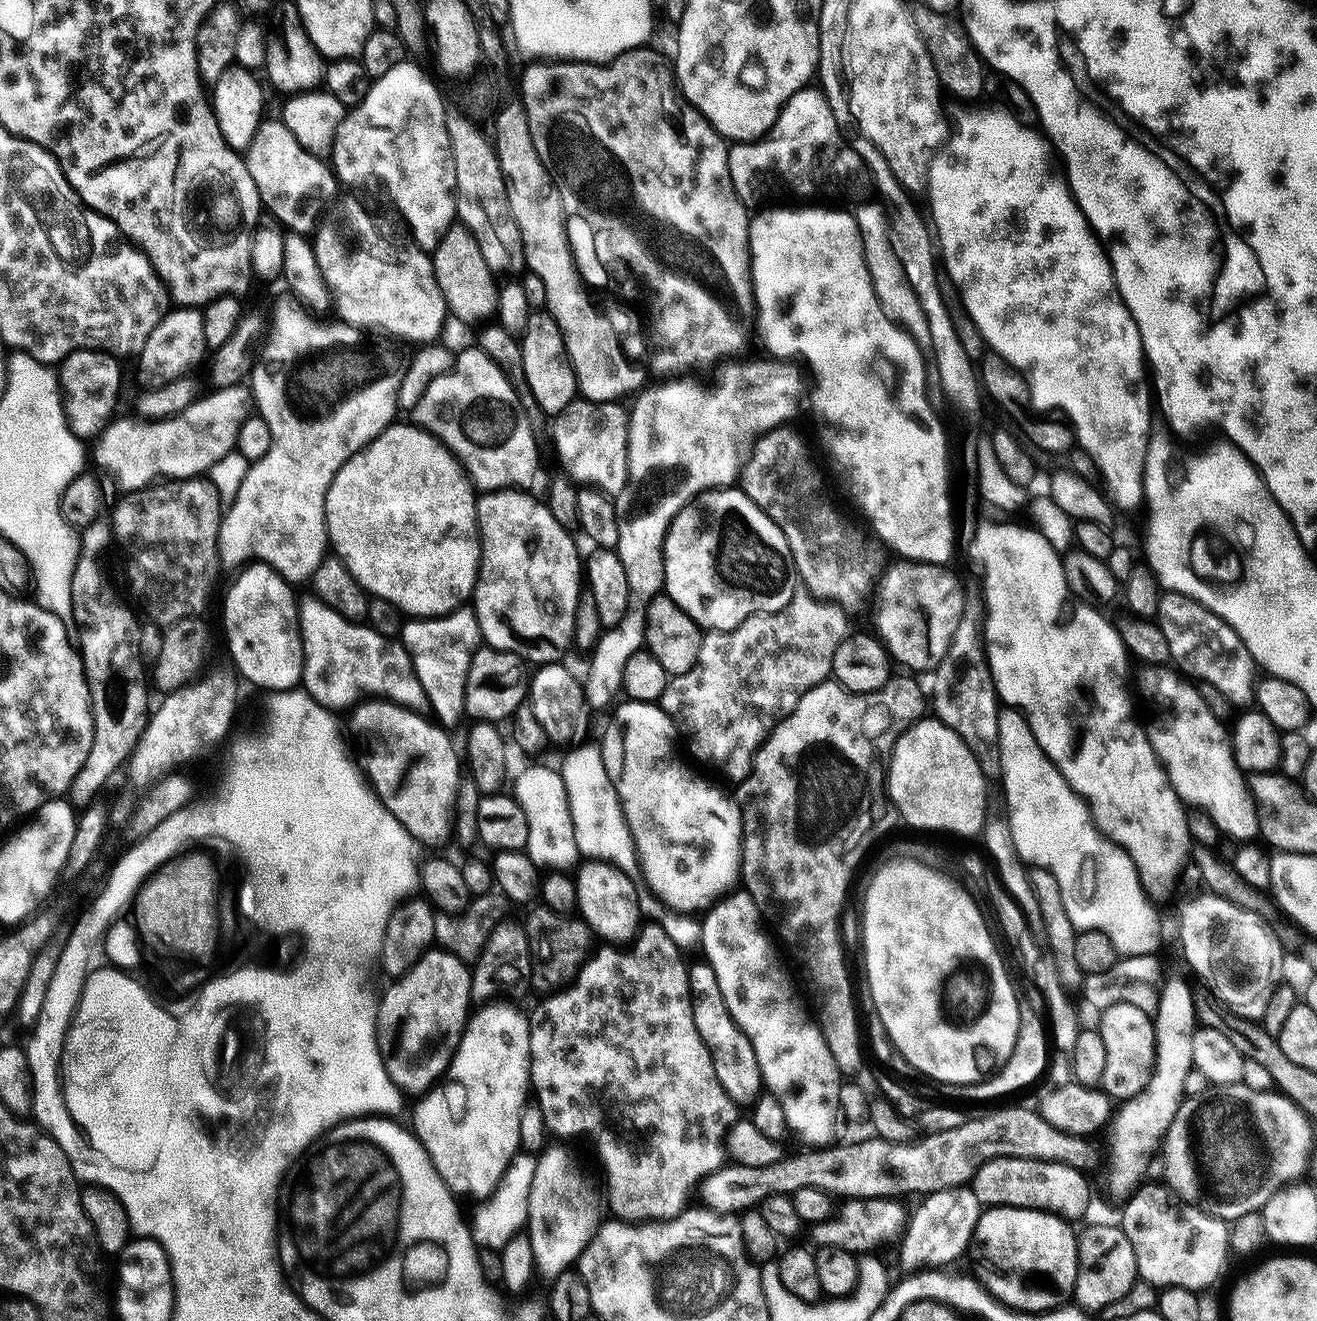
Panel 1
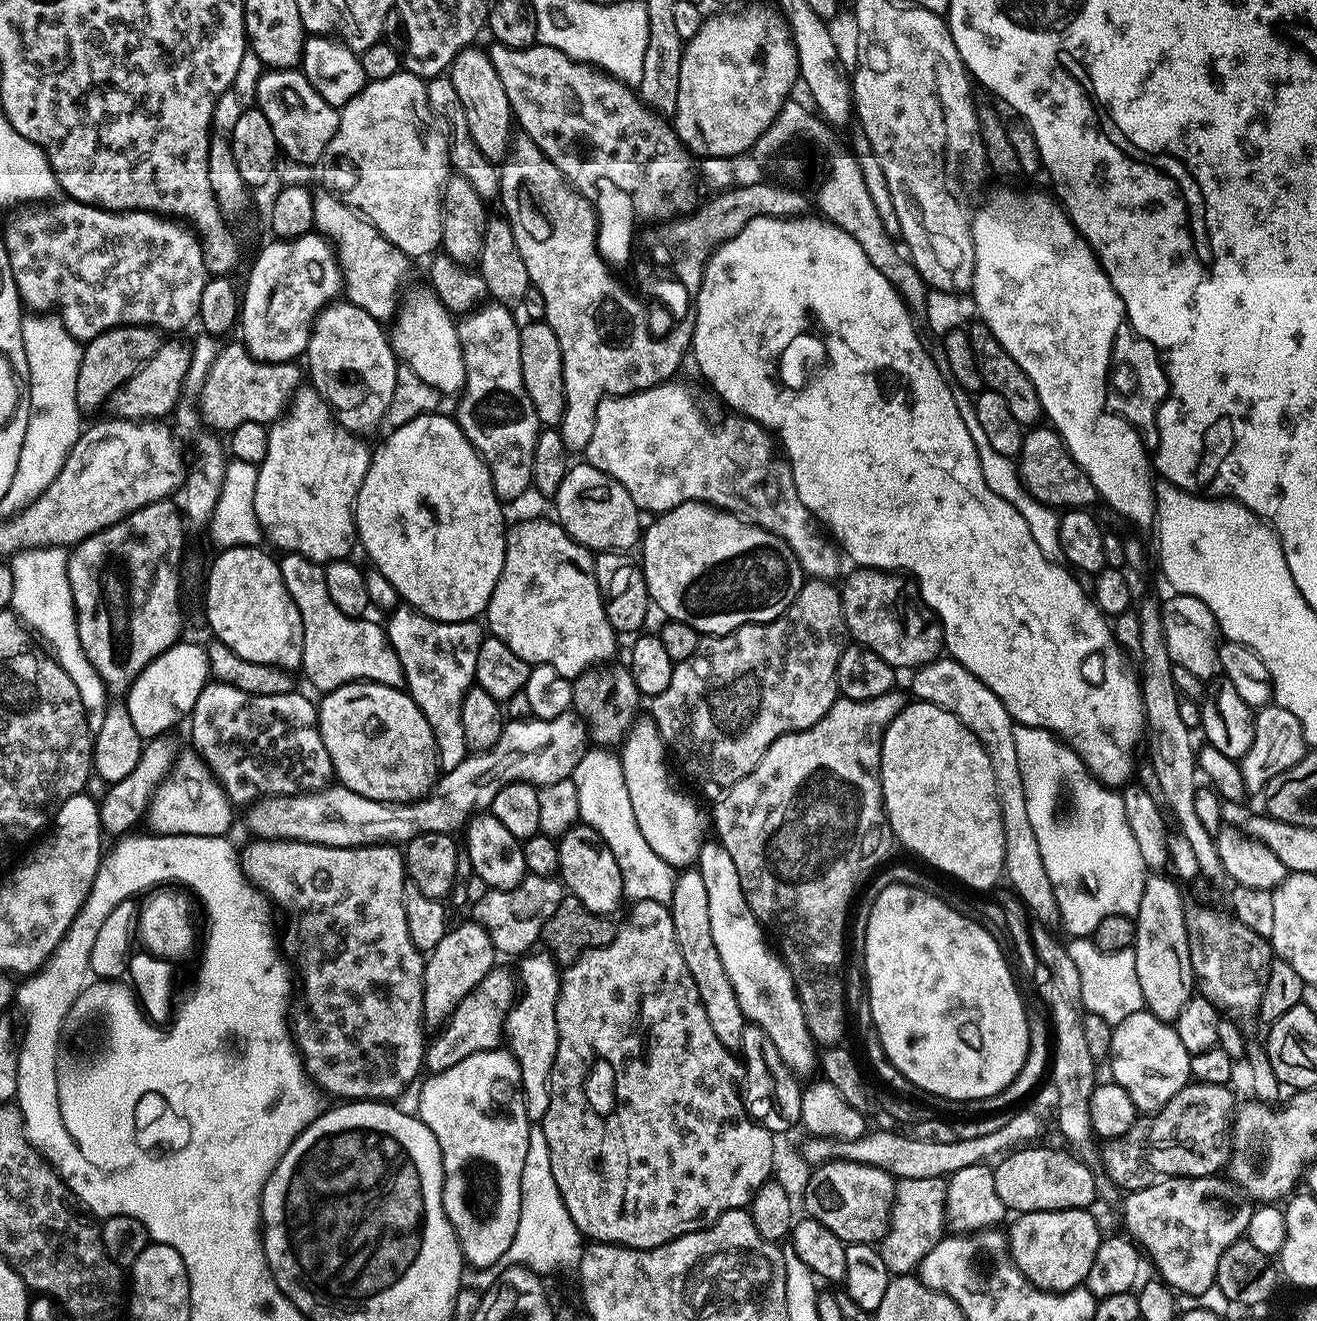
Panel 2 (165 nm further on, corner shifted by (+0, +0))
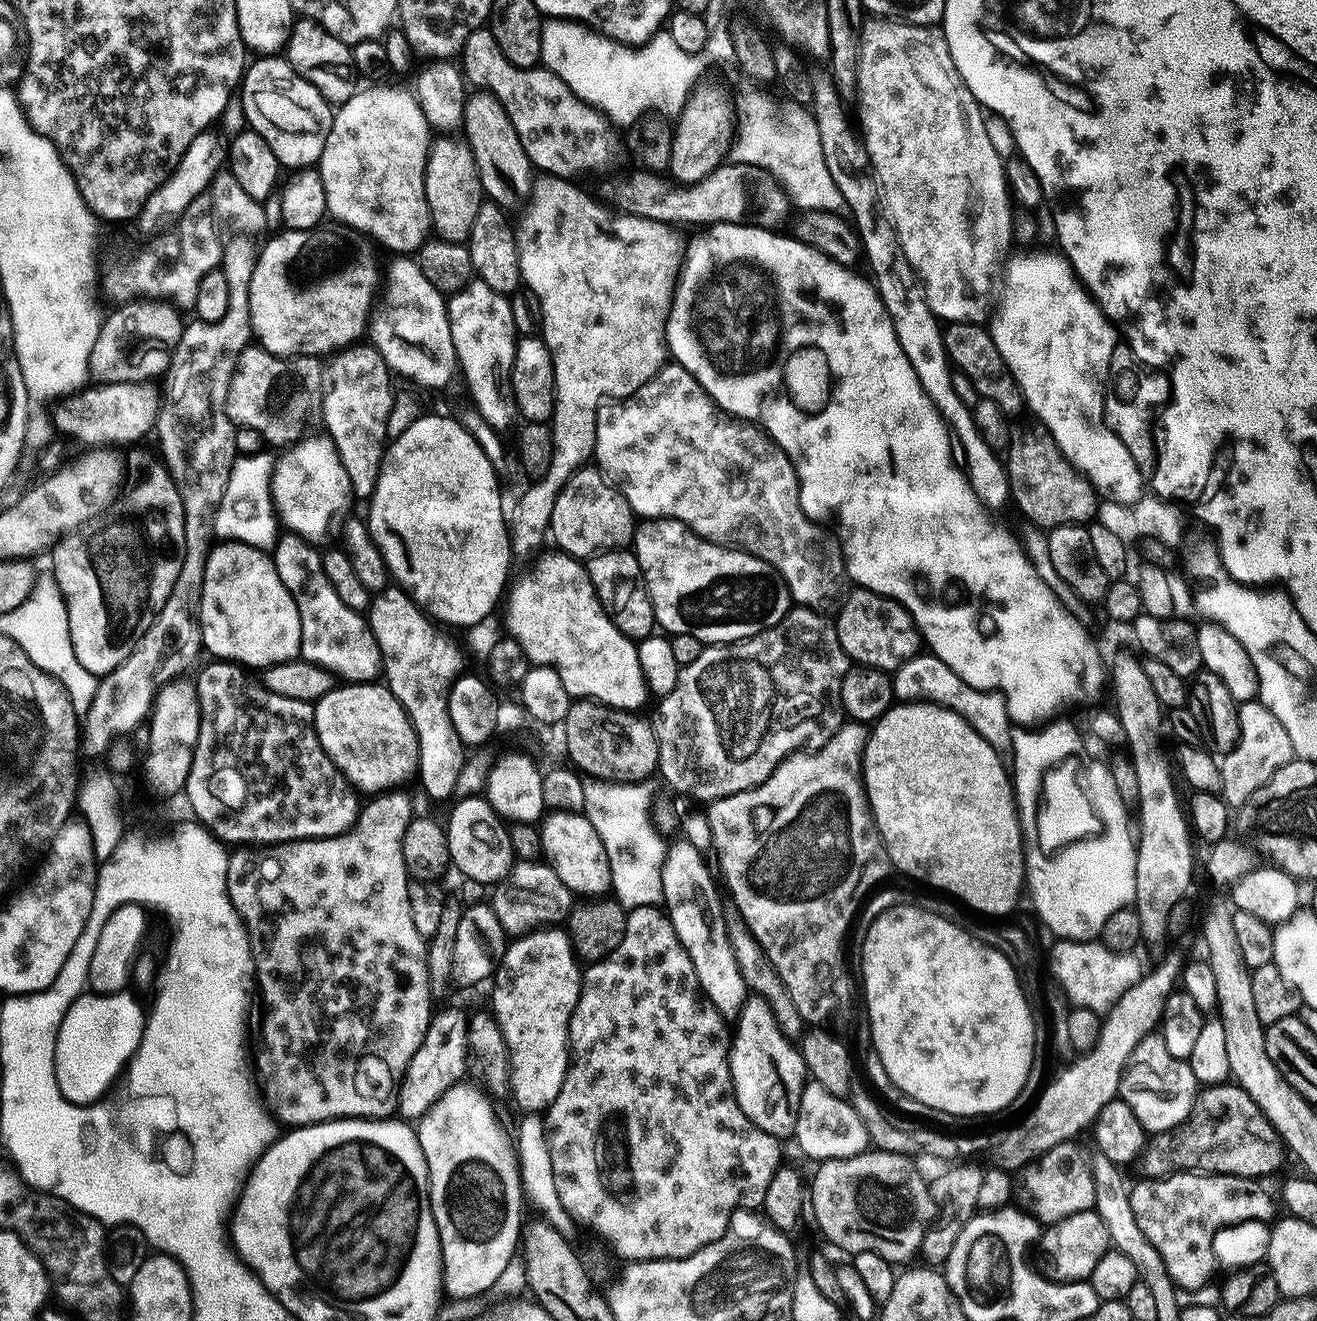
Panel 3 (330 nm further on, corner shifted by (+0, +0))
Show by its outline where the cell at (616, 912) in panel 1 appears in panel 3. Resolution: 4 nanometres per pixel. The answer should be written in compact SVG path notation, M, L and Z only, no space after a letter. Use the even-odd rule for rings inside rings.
M552 810L539 821L538 827L543 859L555 868L558 878L566 882L573 894L580 898L600 898L611 889L610 858L606 858L606 846L602 846L598 830L590 826L583 814Z

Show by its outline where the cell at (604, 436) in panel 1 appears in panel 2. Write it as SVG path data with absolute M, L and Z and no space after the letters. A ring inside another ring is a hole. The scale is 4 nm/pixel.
M676 383L657 384L655 388L632 392L629 396L605 396L596 411L594 434L590 434L582 453L586 463L626 486L626 494L634 498L641 513L659 514L678 507L686 500L703 500L705 504L712 504L724 512L733 512L748 523L757 524L759 528L781 536L790 550L794 550L801 570L809 577L835 581L835 576L841 575L841 553L827 535L820 536L819 527L812 528L813 517L802 506L802 498L798 498L791 466L787 459L772 453L773 437L768 429L757 420L747 418L732 418L736 420L728 420L721 428L712 429L704 421L691 394Z

